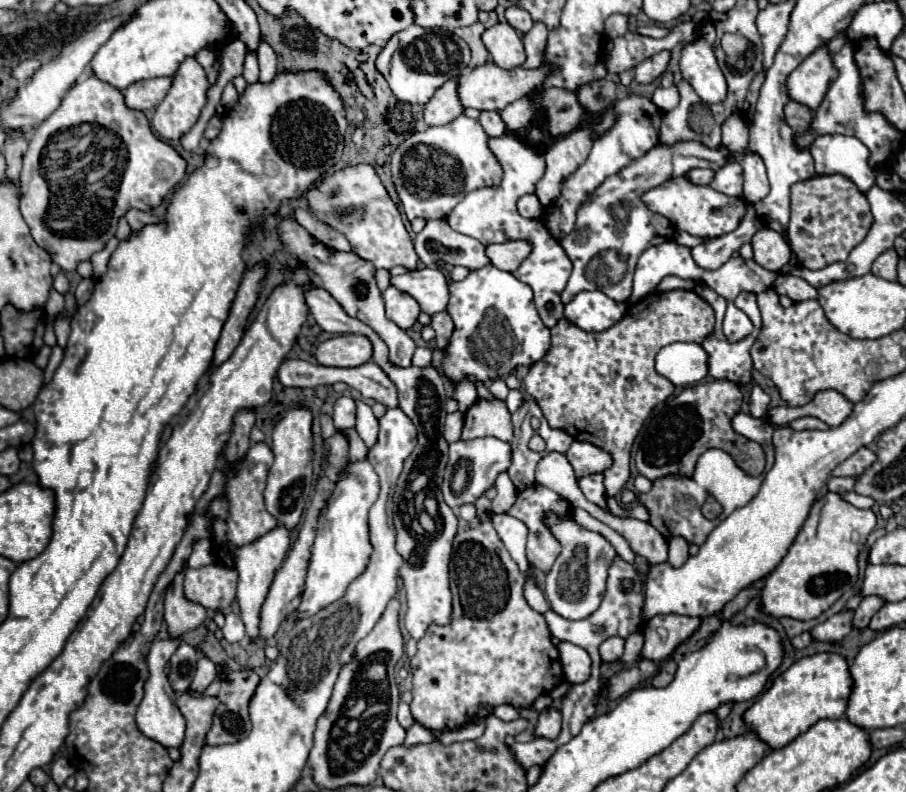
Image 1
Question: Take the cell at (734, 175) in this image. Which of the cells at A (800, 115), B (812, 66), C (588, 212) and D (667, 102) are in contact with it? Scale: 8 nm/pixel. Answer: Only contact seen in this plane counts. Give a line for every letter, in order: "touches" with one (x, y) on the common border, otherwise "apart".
A: apart
B: apart
C: touches (725, 164)
D: apart

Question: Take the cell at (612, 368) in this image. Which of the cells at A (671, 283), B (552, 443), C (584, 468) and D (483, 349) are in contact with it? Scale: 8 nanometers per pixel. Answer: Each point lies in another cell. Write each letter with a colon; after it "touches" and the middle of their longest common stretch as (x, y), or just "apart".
A: touches (675, 289)
B: touches (560, 429)
C: touches (599, 448)
D: touches (547, 349)

